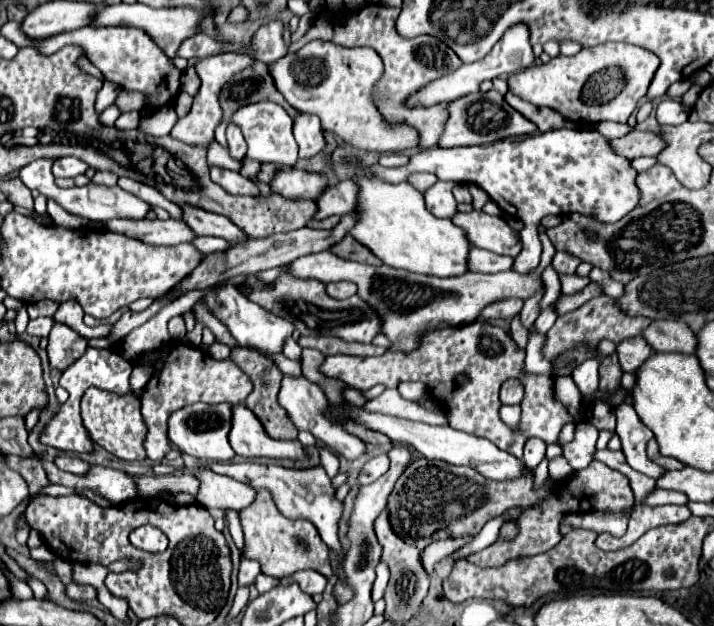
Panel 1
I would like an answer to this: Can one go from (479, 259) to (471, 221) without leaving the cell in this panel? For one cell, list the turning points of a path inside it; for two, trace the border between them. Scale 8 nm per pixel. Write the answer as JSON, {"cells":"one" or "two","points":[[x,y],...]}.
{"cells":"two","points":[[473,247],[483,248],[484,250],[489,250],[490,252],[495,252],[496,254],[511,256],[515,259]]}

